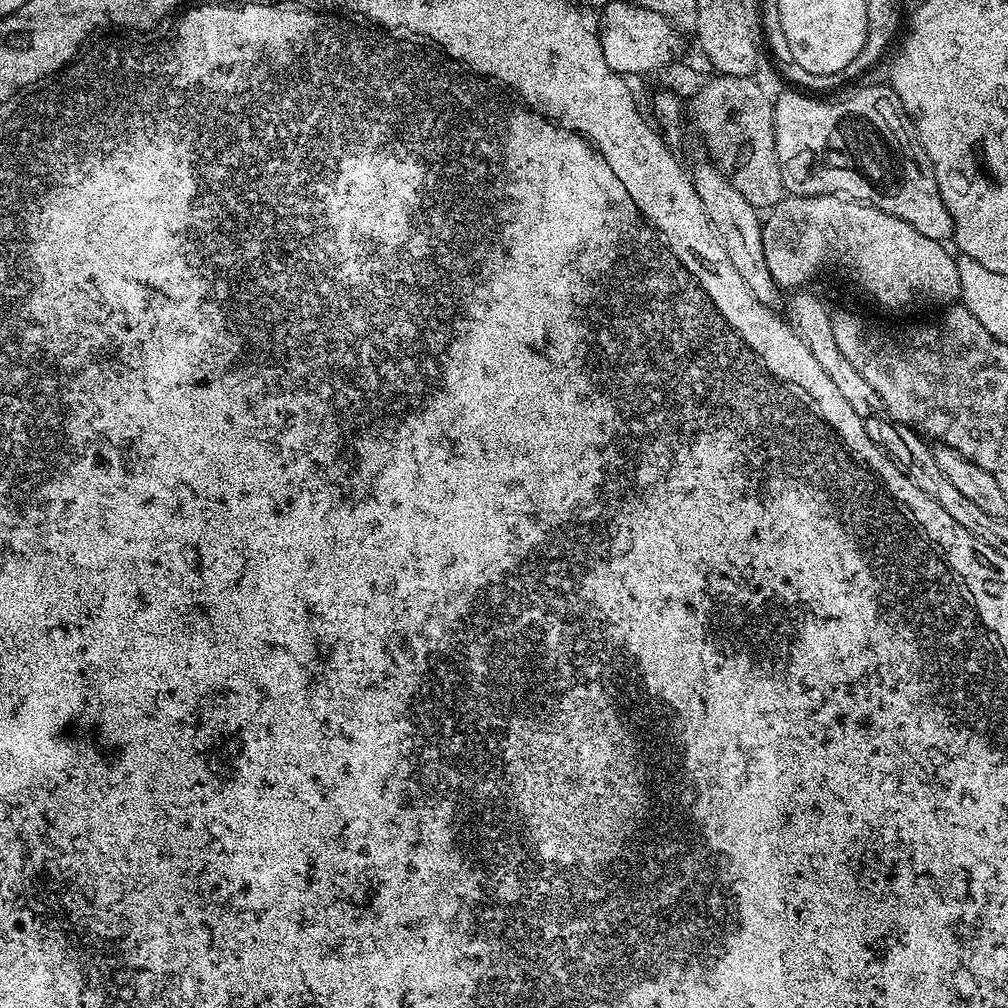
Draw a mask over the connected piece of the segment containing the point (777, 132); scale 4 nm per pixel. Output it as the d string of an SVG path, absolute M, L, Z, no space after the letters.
M891 86L860 88L845 100L831 104L828 98L817 98L800 90L788 90L775 97L774 138L776 157L782 170L785 193L793 196L841 196L847 200L870 204L886 214L896 215L927 238L948 242L953 239L952 215L942 202L934 166L916 133L916 127Z

